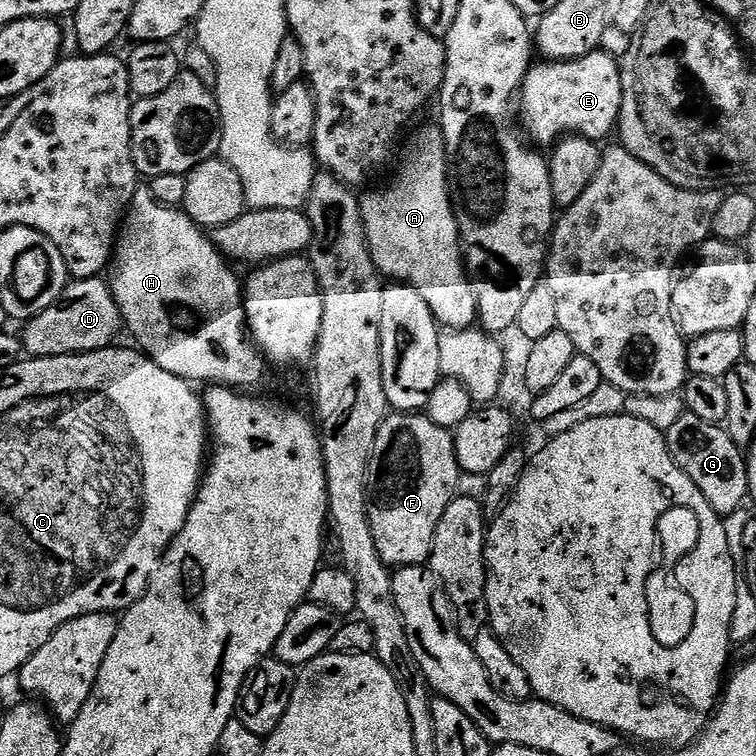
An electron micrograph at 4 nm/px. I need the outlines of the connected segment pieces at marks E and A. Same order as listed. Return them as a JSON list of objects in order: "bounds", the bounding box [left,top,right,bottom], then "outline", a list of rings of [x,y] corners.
[{"bounds":[518,50,624,146],"outline":[[[597,50],[577,60],[536,62],[529,68],[518,108],[527,135],[537,145],[552,146],[561,138],[573,134],[600,142],[603,136],[617,131],[624,97],[624,78],[619,62],[604,51]]]},{"bounds":[360,127,480,329],"outline":[[[439,127],[422,129],[392,185],[365,195],[360,209],[381,277],[418,290],[445,329],[471,329],[477,323],[480,307],[462,251],[460,222],[450,191],[450,149],[443,131]]]}]

